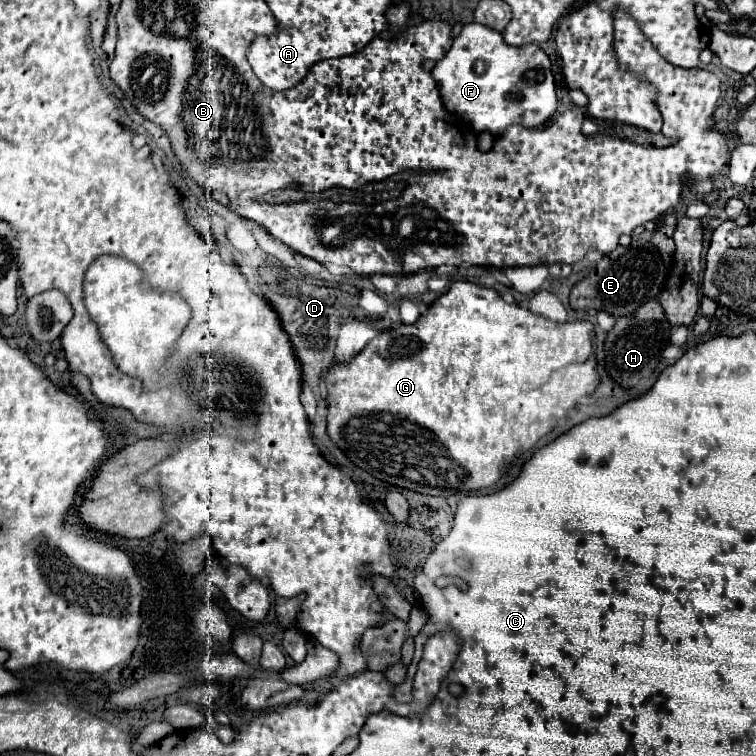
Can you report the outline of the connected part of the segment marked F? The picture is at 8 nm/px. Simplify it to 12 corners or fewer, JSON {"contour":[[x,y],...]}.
{"contour":[[468,23],[432,69],[476,133],[556,111],[548,55]]}

